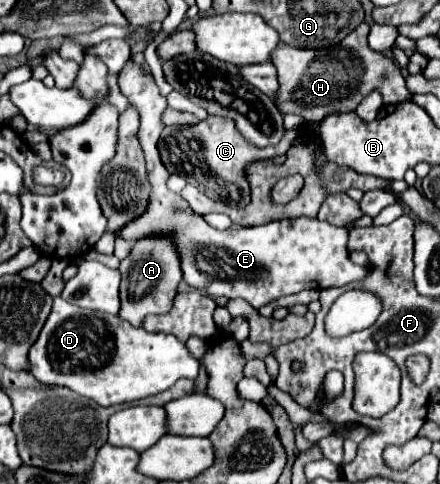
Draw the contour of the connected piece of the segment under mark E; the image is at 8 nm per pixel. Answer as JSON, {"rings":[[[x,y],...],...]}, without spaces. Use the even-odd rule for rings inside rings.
{"rings":[[[129,61],[119,73],[119,87],[129,103],[141,113],[139,141],[145,151],[151,199],[147,211],[143,211],[139,219],[133,219],[133,223],[127,223],[127,227],[121,227],[115,237],[125,241],[139,241],[149,235],[169,237],[175,243],[175,249],[179,249],[183,281],[187,285],[193,289],[209,291],[211,297],[241,297],[255,309],[261,309],[277,297],[293,295],[303,289],[339,287],[351,281],[363,281],[367,277],[367,267],[359,267],[349,261],[345,227],[335,227],[325,221],[307,217],[281,219],[259,227],[241,227],[227,231],[209,227],[181,195],[167,189],[169,173],[157,153],[157,141],[165,127],[161,117],[167,109],[167,101],[159,93],[159,87],[133,61]]]}

